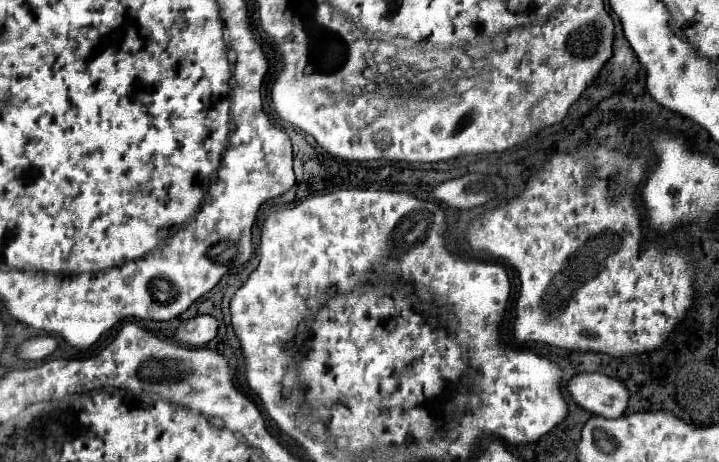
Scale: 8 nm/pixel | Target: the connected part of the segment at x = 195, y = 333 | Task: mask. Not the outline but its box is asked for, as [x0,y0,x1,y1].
[175,315,217,347]

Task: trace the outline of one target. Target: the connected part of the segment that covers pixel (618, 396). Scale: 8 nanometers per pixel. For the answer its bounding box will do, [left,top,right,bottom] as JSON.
[567,373,629,417]

